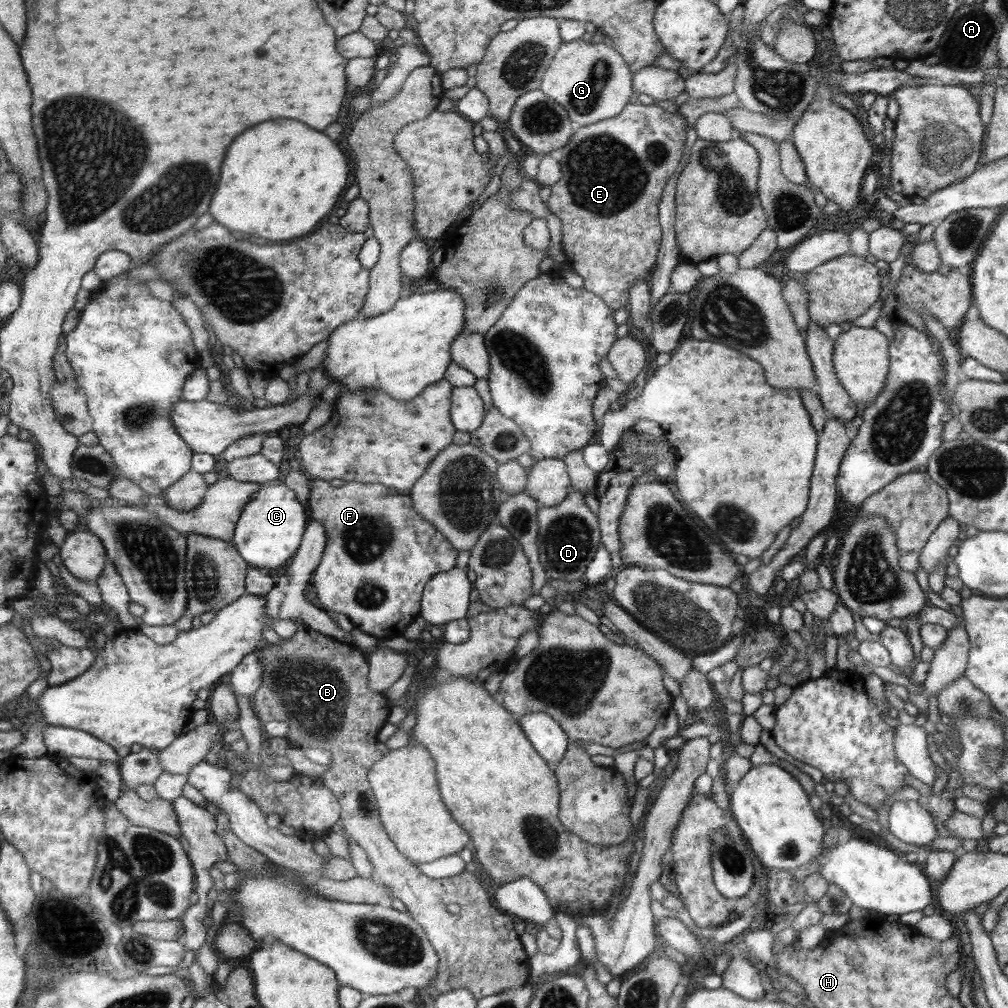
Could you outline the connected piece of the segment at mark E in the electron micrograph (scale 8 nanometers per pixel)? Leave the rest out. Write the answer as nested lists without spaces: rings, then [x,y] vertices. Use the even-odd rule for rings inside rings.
[[[641,102],[628,103],[622,112],[614,118],[606,118],[594,124],[580,127],[563,148],[556,149],[550,155],[559,162],[562,176],[558,182],[551,185],[551,196],[547,207],[560,218],[562,234],[562,250],[572,271],[584,279],[584,289],[596,294],[613,312],[628,307],[628,292],[634,281],[640,278],[649,279],[651,270],[655,267],[657,254],[661,245],[662,231],[659,223],[659,204],[666,182],[680,164],[684,144],[686,142],[686,119],[680,114],[673,114],[662,106],[662,103],[646,105]]]

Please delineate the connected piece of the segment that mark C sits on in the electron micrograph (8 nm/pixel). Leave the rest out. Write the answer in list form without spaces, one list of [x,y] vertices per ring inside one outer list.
[[[279,481],[262,484],[240,513],[232,543],[249,566],[263,570],[278,568],[296,554],[309,521],[308,507],[298,501],[294,489]]]

